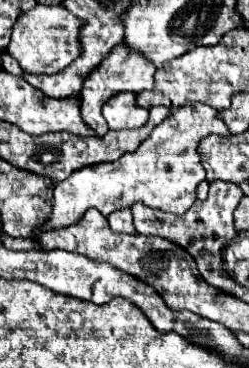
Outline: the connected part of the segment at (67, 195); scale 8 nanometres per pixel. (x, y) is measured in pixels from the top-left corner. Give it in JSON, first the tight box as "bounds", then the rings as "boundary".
{"bounds":[45,103,229,229],"boundary":[[[203,103],[171,107],[169,111],[169,117],[161,121],[133,153],[125,153],[113,163],[89,165],[85,169],[79,169],[77,173],[71,173],[69,179],[57,183],[53,213],[45,229],[67,227],[79,221],[89,207],[99,209],[103,215],[111,215],[117,209],[143,203],[147,207],[161,209],[173,215],[185,213],[197,199],[197,185],[205,181],[205,170],[197,155],[199,141],[211,133],[227,137],[229,129],[221,119],[217,119],[217,111]]]}

